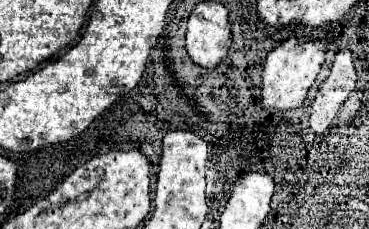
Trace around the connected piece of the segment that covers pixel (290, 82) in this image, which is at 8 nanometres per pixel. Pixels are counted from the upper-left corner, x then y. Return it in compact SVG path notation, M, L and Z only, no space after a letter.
M294 32L286 36L276 48L272 48L262 66L262 98L260 98L262 108L292 110L302 106L312 82L320 72L324 54L326 46L320 40L302 40L302 36Z

